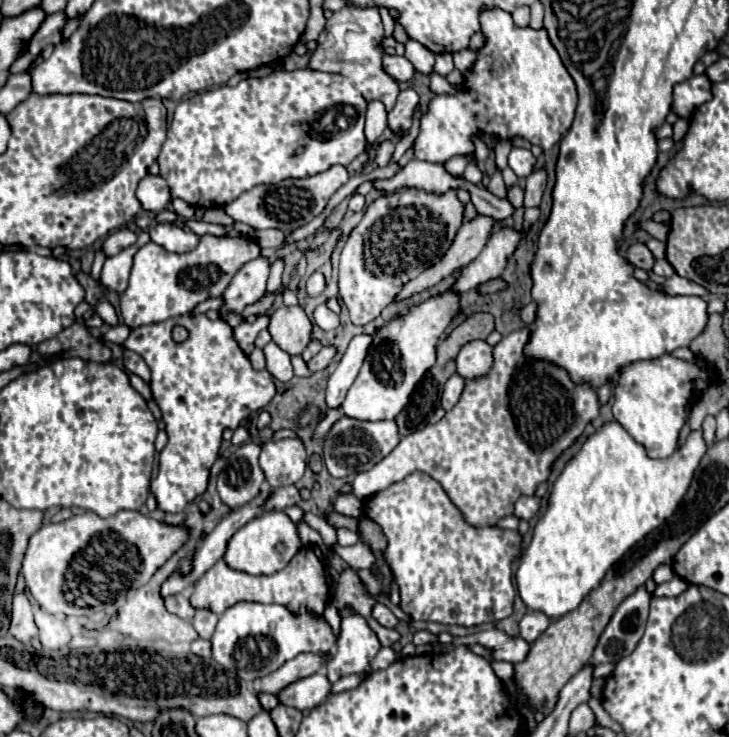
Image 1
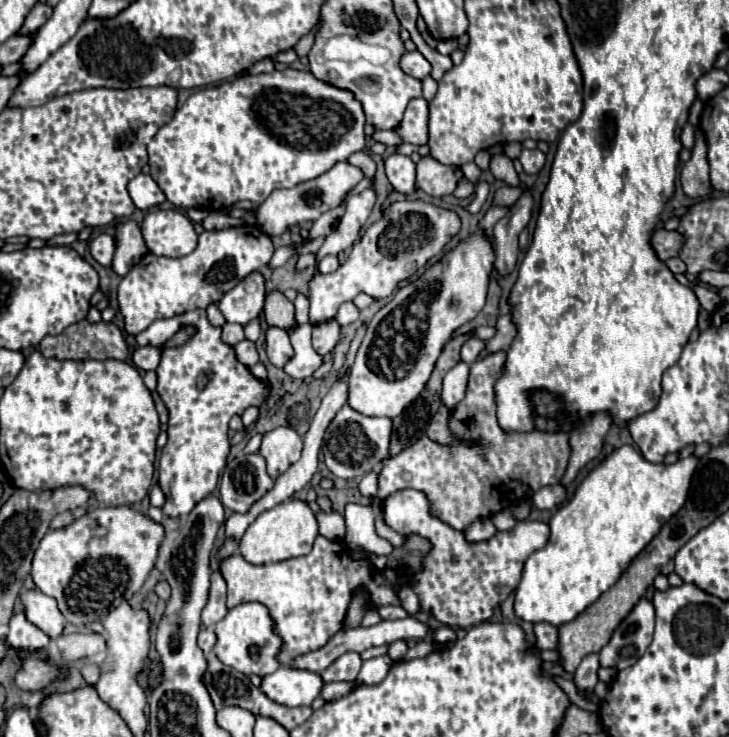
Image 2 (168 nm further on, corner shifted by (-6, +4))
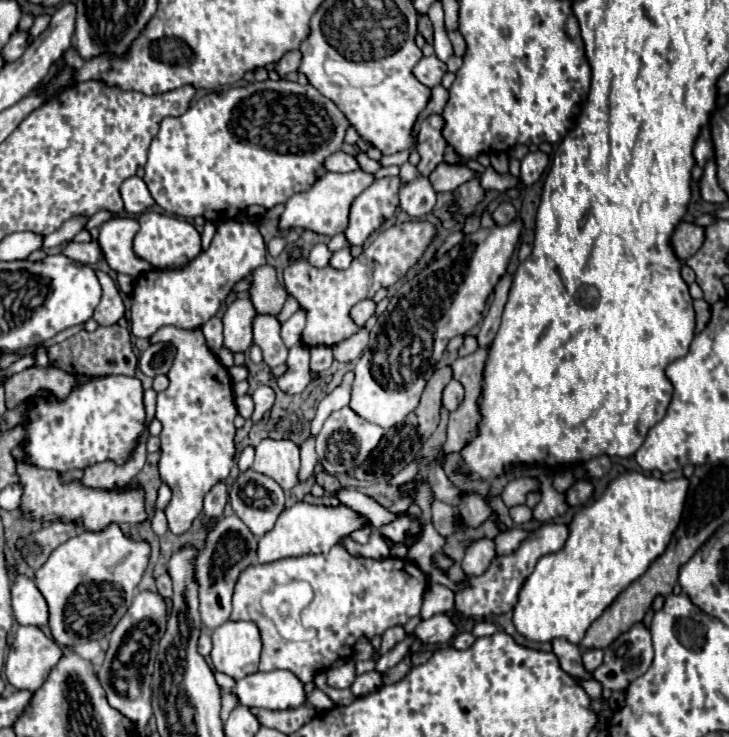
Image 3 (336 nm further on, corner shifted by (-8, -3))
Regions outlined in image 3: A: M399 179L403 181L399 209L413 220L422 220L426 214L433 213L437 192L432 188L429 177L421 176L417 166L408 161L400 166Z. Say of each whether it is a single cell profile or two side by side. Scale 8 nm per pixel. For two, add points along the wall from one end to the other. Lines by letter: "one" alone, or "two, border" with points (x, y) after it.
A: one

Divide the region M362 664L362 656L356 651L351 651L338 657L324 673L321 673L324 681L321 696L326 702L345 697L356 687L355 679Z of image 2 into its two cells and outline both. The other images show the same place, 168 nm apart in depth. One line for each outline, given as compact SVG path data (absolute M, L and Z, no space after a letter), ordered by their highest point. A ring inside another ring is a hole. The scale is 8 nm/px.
M351 651L344 653L334 663L331 663L324 673L321 673L321 677L324 683L355 681L360 668L362 668L362 664L362 656L358 652Z
M334 681L324 683L321 696L326 702L340 699L340 697L348 695L348 693L356 687L356 684L355 681Z

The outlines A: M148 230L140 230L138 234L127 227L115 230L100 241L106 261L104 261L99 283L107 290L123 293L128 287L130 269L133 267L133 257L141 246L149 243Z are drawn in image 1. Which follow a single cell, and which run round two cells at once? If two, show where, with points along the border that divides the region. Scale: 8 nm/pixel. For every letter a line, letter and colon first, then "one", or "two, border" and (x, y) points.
A: two, border (137, 234), (133, 243), (106, 258)

